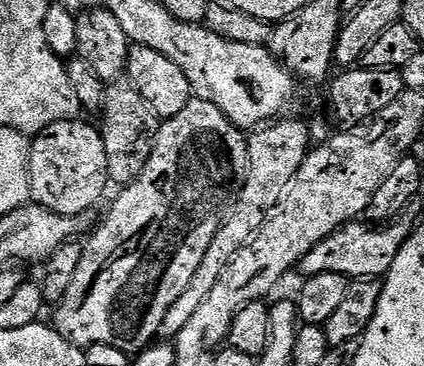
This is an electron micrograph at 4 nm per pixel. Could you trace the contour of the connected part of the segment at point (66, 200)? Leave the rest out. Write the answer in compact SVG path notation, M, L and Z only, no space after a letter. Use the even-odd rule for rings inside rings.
M83 120L57 122L37 135L30 144L30 197L33 205L43 206L60 216L77 218L85 215L106 194L110 182L108 176L108 152L104 152L104 140L97 125L89 126Z

